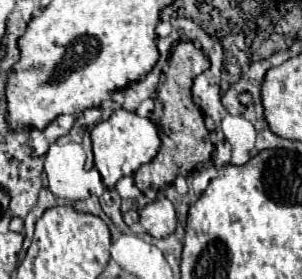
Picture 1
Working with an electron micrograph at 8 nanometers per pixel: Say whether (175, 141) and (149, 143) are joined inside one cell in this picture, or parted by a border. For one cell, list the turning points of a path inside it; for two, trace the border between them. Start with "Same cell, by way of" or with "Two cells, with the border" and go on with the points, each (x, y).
Two cells, with the border (133, 176), (144, 164), (148, 164), (158, 155), (161, 146), (158, 134), (159, 129), (149, 118)

